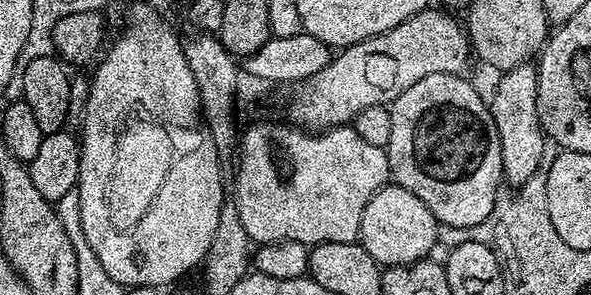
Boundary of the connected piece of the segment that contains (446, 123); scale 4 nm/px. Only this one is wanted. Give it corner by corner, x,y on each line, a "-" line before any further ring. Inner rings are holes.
437,73
420,79
420,83
412,83
412,87
408,87
408,91
401,93
389,106
392,115
392,139
388,139
385,147
393,184
412,191
412,195
416,195
416,199
420,199
420,203
424,203
424,207
428,207
428,211
432,211
432,215
438,220
439,225
460,227
461,229
476,227
480,223
484,223
484,219
488,219
488,215
492,215
492,207
498,202
500,196
498,188
503,188
504,185
502,160
500,159
500,135
496,131
496,123
490,114
487,98
485,96
482,98
464,78
465,76
457,73

